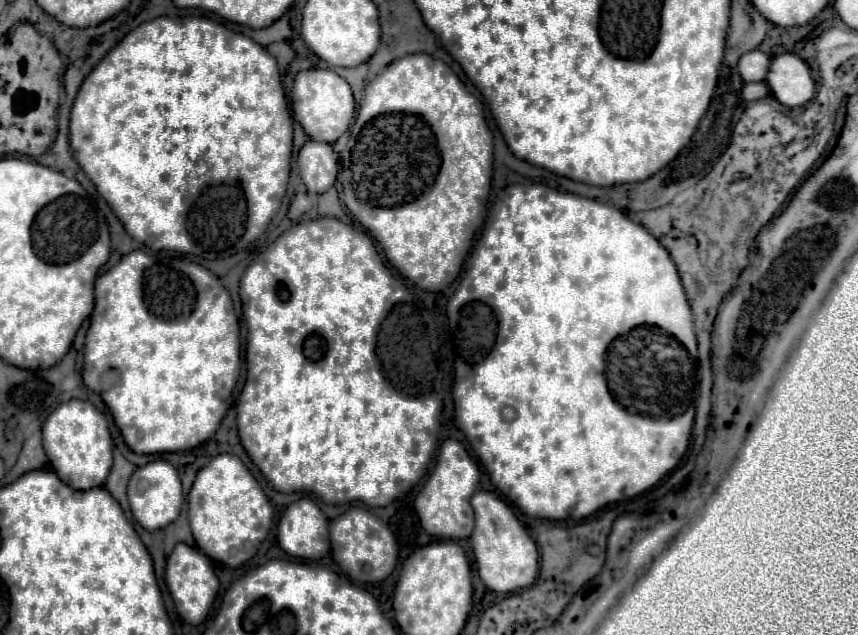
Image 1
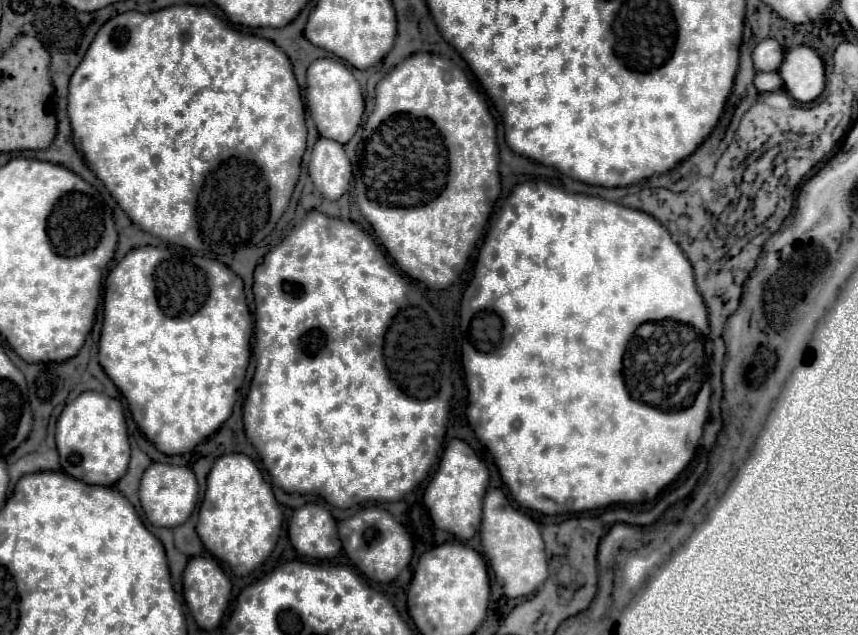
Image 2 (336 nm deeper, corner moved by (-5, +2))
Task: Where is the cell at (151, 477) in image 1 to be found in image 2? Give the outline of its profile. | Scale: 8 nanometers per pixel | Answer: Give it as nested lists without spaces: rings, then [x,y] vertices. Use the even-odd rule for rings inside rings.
[[[153,462],[145,470],[139,486],[139,498],[147,514],[147,520],[153,526],[165,526],[165,528],[175,528],[191,516],[197,504],[197,494],[199,494],[199,486],[197,486],[195,474],[189,468],[161,464],[161,462]]]

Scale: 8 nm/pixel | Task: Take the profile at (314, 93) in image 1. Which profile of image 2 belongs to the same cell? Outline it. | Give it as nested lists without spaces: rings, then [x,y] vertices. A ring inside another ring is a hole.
[[[331,58],[315,60],[307,70],[307,90],[305,90],[309,114],[321,136],[331,138],[339,144],[347,144],[359,128],[359,122],[365,112],[365,102],[361,86],[355,76],[341,62]]]

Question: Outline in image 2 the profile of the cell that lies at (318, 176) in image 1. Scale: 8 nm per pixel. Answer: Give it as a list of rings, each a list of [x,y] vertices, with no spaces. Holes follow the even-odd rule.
[[[319,138],[311,152],[309,176],[323,198],[339,200],[351,180],[351,162],[343,146],[335,140]]]

